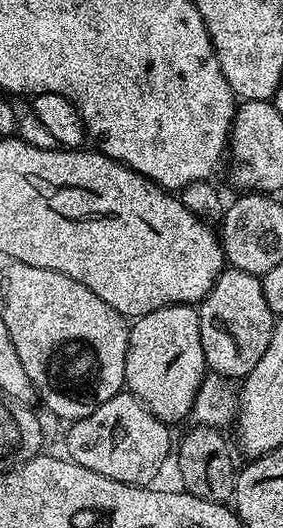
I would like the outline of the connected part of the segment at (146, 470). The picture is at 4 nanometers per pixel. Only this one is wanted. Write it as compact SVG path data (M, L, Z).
M129 392L112 396L112 400L100 404L92 416L69 423L68 429L65 453L70 461L124 484L149 487L153 483L150 481L161 472L166 457L172 454L171 427Z

